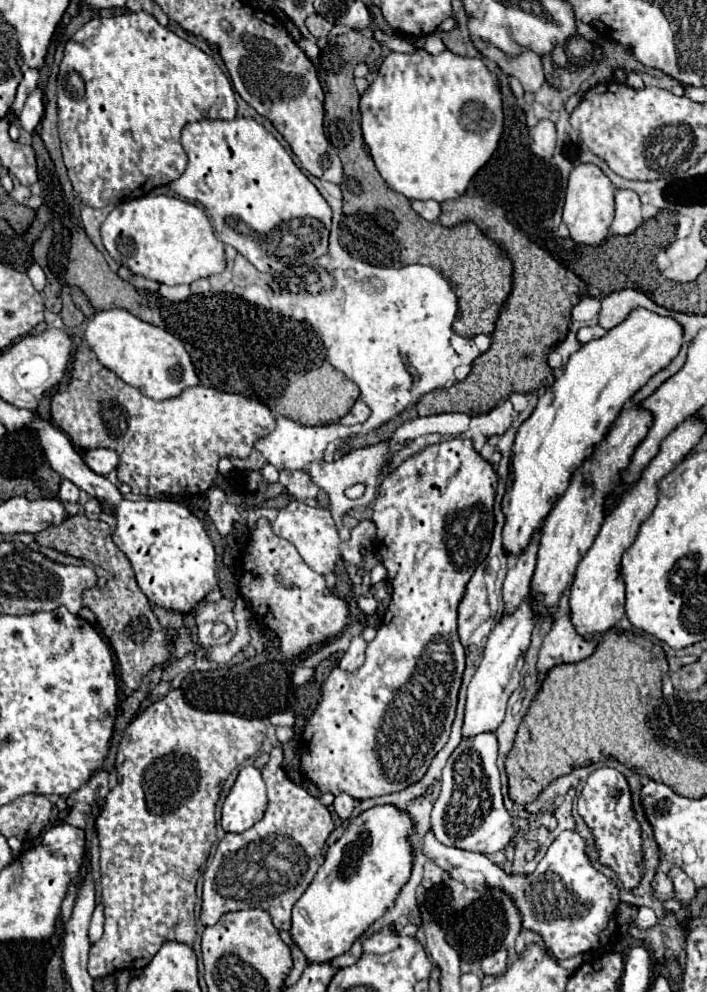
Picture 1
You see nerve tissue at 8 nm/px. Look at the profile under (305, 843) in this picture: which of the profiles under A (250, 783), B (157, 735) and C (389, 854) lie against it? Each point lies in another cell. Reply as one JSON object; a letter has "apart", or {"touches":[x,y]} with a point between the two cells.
{"A":{"touches":[264,811]},"B":{"touches":[205,865]},"C":{"touches":[304,892]}}

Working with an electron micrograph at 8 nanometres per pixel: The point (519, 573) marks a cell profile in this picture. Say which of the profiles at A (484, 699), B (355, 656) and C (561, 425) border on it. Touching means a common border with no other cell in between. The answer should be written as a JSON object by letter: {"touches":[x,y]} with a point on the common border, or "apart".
{"A":{"touches":[519,604]},"B":"apart","C":{"touches":[528,542]}}

